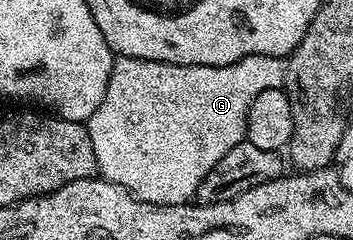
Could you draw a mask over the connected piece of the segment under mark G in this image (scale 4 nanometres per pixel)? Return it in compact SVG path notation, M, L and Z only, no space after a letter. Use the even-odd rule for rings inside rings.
M248 56L227 66L203 66L202 64L164 64L160 60L134 60L117 58L113 61L111 78L107 82L107 94L103 94L103 102L99 102L99 110L91 114L87 122L91 146L95 150L95 162L100 179L110 180L132 192L140 200L148 204L187 204L196 197L197 188L207 178L207 174L217 165L219 158L227 154L236 144L245 140L247 130L247 114L251 110L251 102L263 94L263 90L272 88L284 89L287 78L287 59L283 56Z

